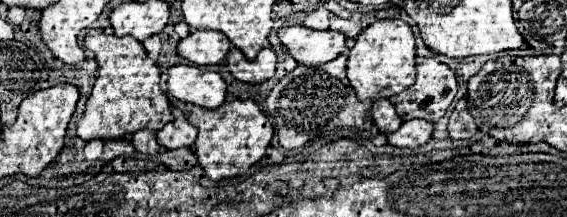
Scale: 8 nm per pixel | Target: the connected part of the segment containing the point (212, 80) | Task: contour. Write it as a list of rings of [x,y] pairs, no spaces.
[[[189,64],[171,66],[167,70],[167,92],[181,102],[197,104],[203,108],[219,108],[225,102],[225,90],[227,90],[227,86],[217,72],[201,70],[199,66],[189,66]]]

